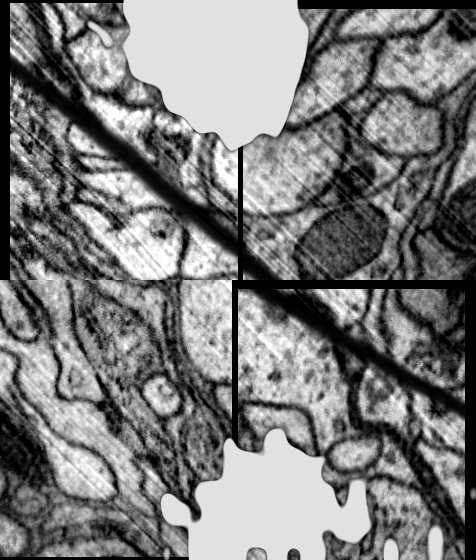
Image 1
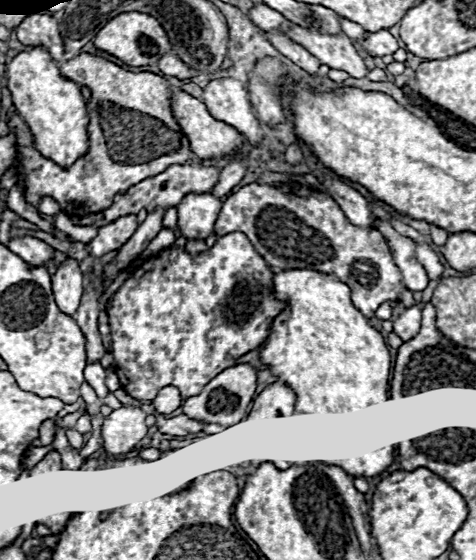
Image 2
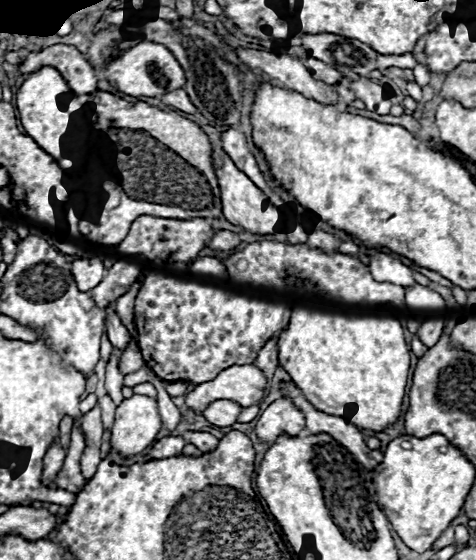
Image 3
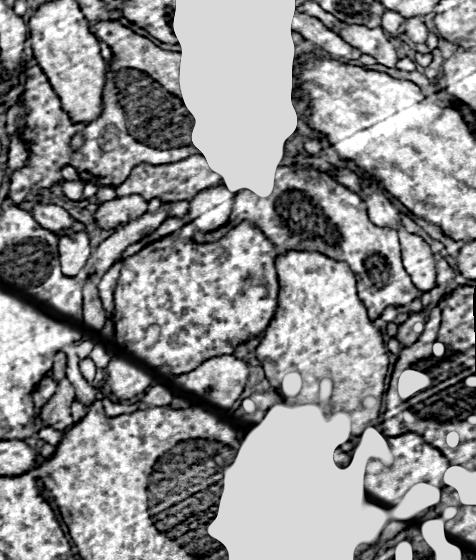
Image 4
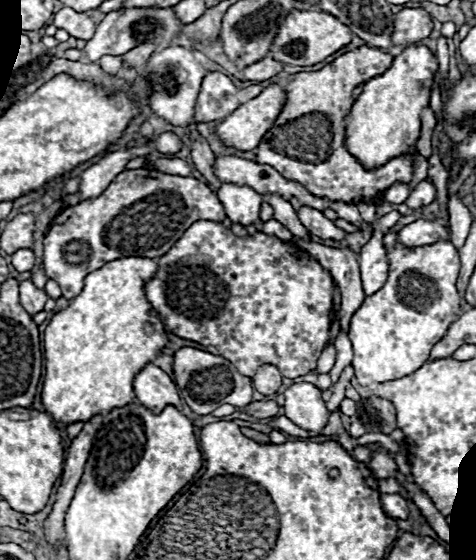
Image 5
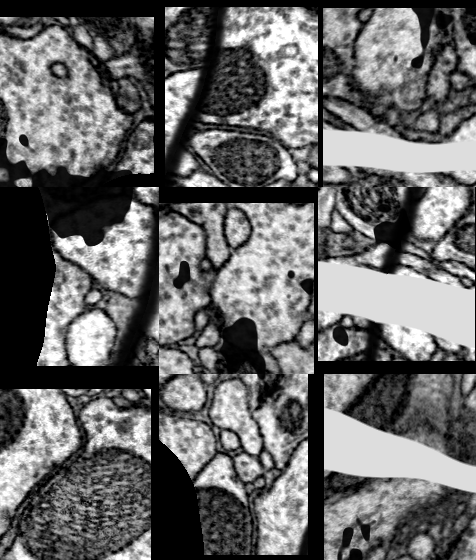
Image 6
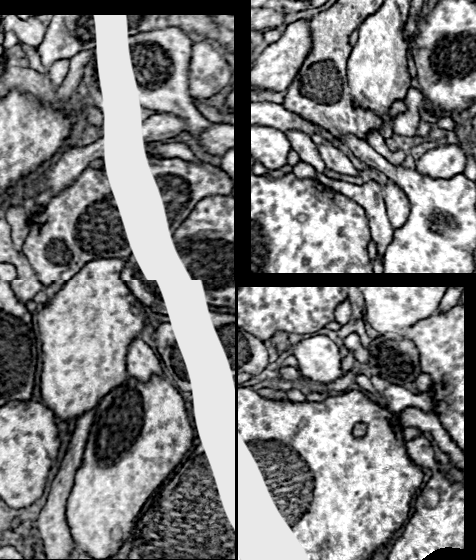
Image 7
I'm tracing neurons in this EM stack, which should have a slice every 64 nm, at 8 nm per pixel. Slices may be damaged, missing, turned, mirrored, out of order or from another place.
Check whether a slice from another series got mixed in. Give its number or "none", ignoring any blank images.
1

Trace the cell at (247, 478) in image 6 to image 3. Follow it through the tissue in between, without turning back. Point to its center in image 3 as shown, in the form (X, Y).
(430, 333)

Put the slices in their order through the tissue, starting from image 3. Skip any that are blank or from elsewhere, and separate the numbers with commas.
3, 4, 2, 5, 7, 6

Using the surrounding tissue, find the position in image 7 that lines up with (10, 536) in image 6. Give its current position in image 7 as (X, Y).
(122, 545)

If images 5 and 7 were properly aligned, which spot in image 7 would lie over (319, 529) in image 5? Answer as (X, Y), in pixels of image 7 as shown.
(353, 483)

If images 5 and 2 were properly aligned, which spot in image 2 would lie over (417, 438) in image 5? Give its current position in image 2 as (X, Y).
(15, 445)

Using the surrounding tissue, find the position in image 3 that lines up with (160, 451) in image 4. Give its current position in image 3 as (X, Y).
(176, 498)

